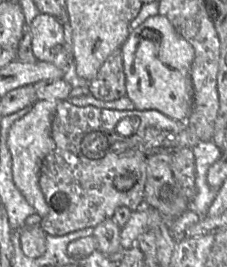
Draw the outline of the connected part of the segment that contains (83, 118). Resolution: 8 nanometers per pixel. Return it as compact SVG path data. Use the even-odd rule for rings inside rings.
M67 100L57 102L51 127L55 148L43 159L39 175L39 185L48 207L39 226L47 235L63 236L94 228L111 219L119 207L127 207L133 212L144 206L147 156L138 149L115 153L111 146L127 141L132 135L142 136L148 127L178 132L186 125L157 110L110 110L78 107ZM119 175L133 175L136 181L133 188L118 191L113 181Z

